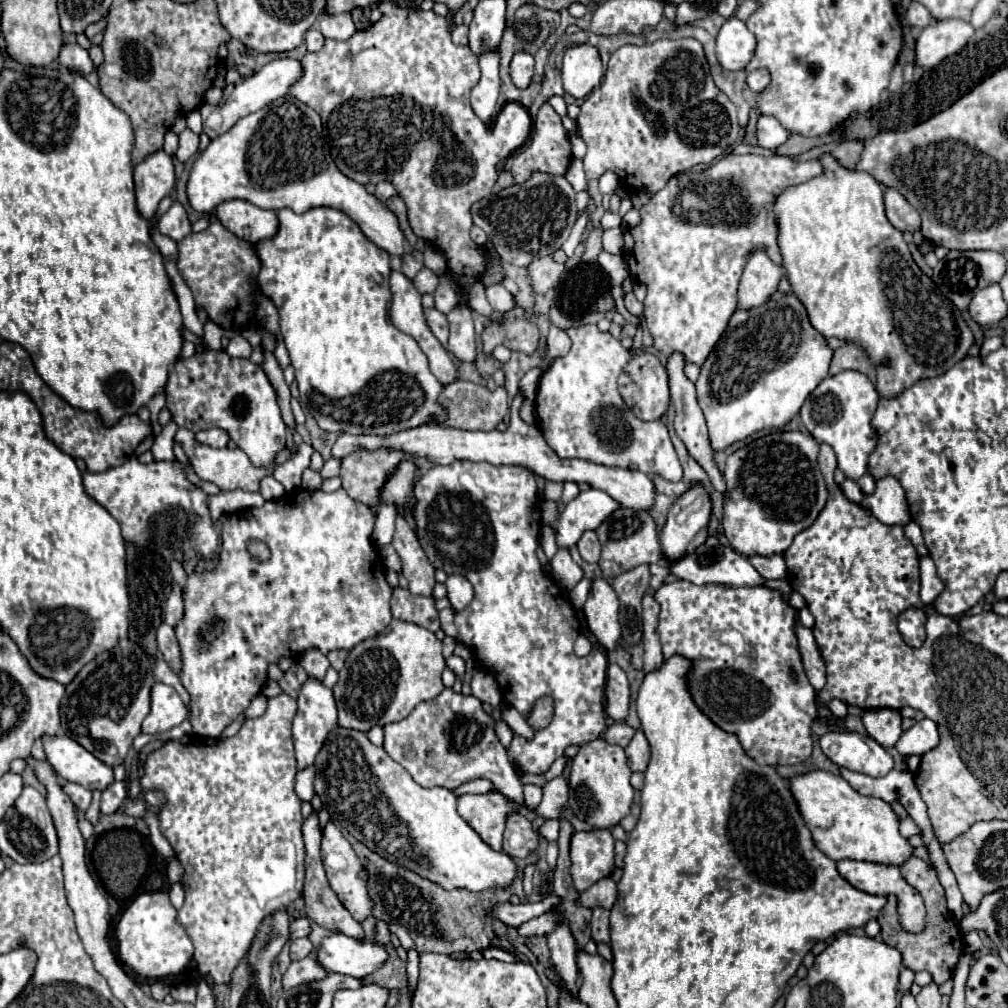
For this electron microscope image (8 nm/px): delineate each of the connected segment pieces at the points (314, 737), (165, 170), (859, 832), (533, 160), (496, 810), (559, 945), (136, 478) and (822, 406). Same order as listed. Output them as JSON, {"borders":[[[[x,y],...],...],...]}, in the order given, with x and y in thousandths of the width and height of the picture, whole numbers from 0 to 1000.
{"borders":[[[[307,672],[301,682],[299,682],[299,688],[295,691],[295,709],[291,713],[291,735],[293,735],[293,749],[295,749],[295,761],[301,763],[305,761],[307,757],[313,755],[316,743],[320,741],[324,729],[336,721],[334,717],[334,699],[332,699],[332,693],[330,693],[330,686],[324,684],[320,678],[314,678],[314,674]]],[[[162,148],[146,154],[134,164],[134,191],[136,205],[144,217],[150,217],[158,199],[172,189],[174,166],[172,156]]],[[[805,765],[805,767],[799,767],[799,769],[787,771],[785,781],[787,781],[787,789],[791,789],[795,809],[799,809],[799,816],[805,822],[807,834],[826,854],[848,852],[848,854],[862,854],[862,856],[894,860],[906,848],[908,842],[892,826],[892,811],[886,805],[886,801],[882,797],[878,797],[876,793],[854,789],[834,769],[826,769],[826,767],[820,767],[820,765]]],[[[539,102],[535,112],[533,112],[533,118],[531,118],[531,128],[527,132],[527,140],[523,142],[523,146],[519,146],[515,152],[511,152],[509,156],[509,166],[507,166],[507,172],[509,172],[509,178],[511,182],[521,182],[529,172],[547,172],[547,174],[561,174],[563,166],[566,164],[566,142],[564,142],[564,134],[557,122],[557,116],[549,110],[549,106],[545,102]]],[[[493,783],[477,789],[455,789],[455,809],[493,844],[497,844],[503,811],[515,807],[515,803],[517,799],[513,795],[501,791]]],[[[561,916],[561,920],[553,920],[553,924],[545,926],[545,941],[547,941],[547,957],[553,963],[559,981],[572,989],[572,938]]],[[[128,453],[120,463],[102,469],[82,469],[82,481],[118,517],[122,535],[134,543],[146,543],[164,557],[178,557],[180,561],[193,551],[201,557],[213,555],[217,529],[209,515],[207,491],[188,477],[180,457],[172,455],[144,461],[136,453]]],[[[834,368],[826,374],[816,376],[795,404],[795,418],[801,428],[813,439],[822,439],[826,443],[832,457],[832,465],[848,477],[860,467],[862,451],[870,441],[868,426],[864,422],[870,400],[872,390],[860,372],[852,368]]]]}

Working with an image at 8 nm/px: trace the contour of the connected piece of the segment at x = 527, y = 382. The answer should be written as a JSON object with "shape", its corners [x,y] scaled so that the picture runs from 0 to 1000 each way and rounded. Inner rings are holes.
{"shape":[[[531,364],[531,366],[527,366],[525,370],[521,370],[519,372],[519,376],[515,378],[515,390],[521,394],[521,396],[531,396],[531,392],[533,392],[533,384],[535,384],[535,376],[537,376],[537,366],[535,364]]]}

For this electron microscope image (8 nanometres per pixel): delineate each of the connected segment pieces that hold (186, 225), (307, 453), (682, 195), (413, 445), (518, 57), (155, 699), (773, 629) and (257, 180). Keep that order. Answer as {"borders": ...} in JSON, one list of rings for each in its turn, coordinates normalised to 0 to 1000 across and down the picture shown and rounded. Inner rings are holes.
{"borders":[[[[174,199],[166,211],[160,213],[158,217],[158,229],[166,235],[170,235],[172,239],[180,239],[184,233],[189,231],[189,221],[188,221],[188,215],[186,215],[186,209],[184,205]]],[[[292,428],[291,431],[292,439],[295,439],[295,445],[293,445],[293,451],[283,457],[279,463],[273,465],[271,473],[283,481],[285,487],[295,487],[299,483],[299,469],[301,465],[307,463],[307,457],[309,457],[309,451],[313,449],[313,445],[305,439],[301,439],[298,431]]],[[[719,154],[701,168],[686,174],[689,188],[660,188],[666,191],[656,189],[648,193],[648,197],[636,205],[636,221],[620,229],[618,255],[626,273],[642,285],[640,320],[648,334],[648,344],[660,352],[660,356],[664,356],[668,350],[676,350],[680,360],[689,360],[695,364],[701,352],[707,348],[711,336],[717,332],[723,313],[731,307],[731,285],[741,255],[747,249],[757,247],[769,261],[775,261],[771,223],[765,211],[767,201],[779,186],[793,184],[813,174],[816,168],[811,160],[791,162],[783,156],[767,156],[775,154]],[[705,182],[709,182],[709,188],[697,188]]],[[[517,392],[509,396],[507,400],[507,418],[503,422],[503,428],[459,428],[449,424],[436,424],[436,422],[418,422],[406,428],[398,428],[388,434],[372,434],[372,432],[348,432],[338,430],[336,436],[330,441],[330,453],[344,453],[346,449],[362,443],[362,445],[374,445],[374,443],[392,443],[400,445],[402,449],[410,453],[426,453],[434,461],[445,461],[455,455],[465,457],[483,457],[489,461],[517,461],[529,467],[531,471],[539,473],[541,477],[570,477],[570,479],[582,479],[586,483],[592,483],[614,497],[616,503],[622,505],[646,505],[648,493],[650,493],[650,481],[648,477],[628,465],[616,465],[616,463],[600,463],[592,461],[580,455],[557,455],[539,436],[537,428],[531,422],[523,422],[515,414],[515,402]]],[[[513,51],[507,59],[507,78],[513,86],[523,86],[529,74],[529,55],[523,51]]],[[[154,678],[150,686],[150,707],[142,715],[142,727],[162,727],[186,713],[186,703],[178,688],[164,680]]],[[[684,576],[658,578],[650,586],[650,596],[656,600],[654,632],[658,652],[668,648],[684,652],[689,662],[684,668],[684,684],[688,695],[709,719],[733,731],[739,747],[751,757],[759,759],[789,759],[805,751],[807,731],[805,719],[811,713],[809,686],[801,674],[787,676],[783,666],[787,662],[787,646],[793,646],[789,610],[791,606],[777,594],[775,586],[765,586],[759,580],[751,582],[723,582],[723,580],[688,580]],[[743,644],[749,644],[749,660],[743,658]]],[[[283,96],[237,118],[225,132],[207,142],[189,168],[186,195],[189,205],[201,211],[225,197],[243,197],[259,207],[271,209],[287,205],[293,211],[303,211],[318,203],[330,205],[344,211],[374,245],[392,255],[402,253],[402,233],[392,211],[372,193],[364,191],[362,184],[334,168],[316,114],[301,102],[297,108]]]]}

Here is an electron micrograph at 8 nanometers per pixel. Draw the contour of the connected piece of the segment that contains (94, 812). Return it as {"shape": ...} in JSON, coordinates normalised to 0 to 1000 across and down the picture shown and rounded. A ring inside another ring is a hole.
{"shape":[[[92,785],[92,793],[88,803],[85,805],[84,812],[88,813],[92,818],[94,818],[98,812],[99,807],[99,794],[100,794],[100,787],[98,785]]]}

